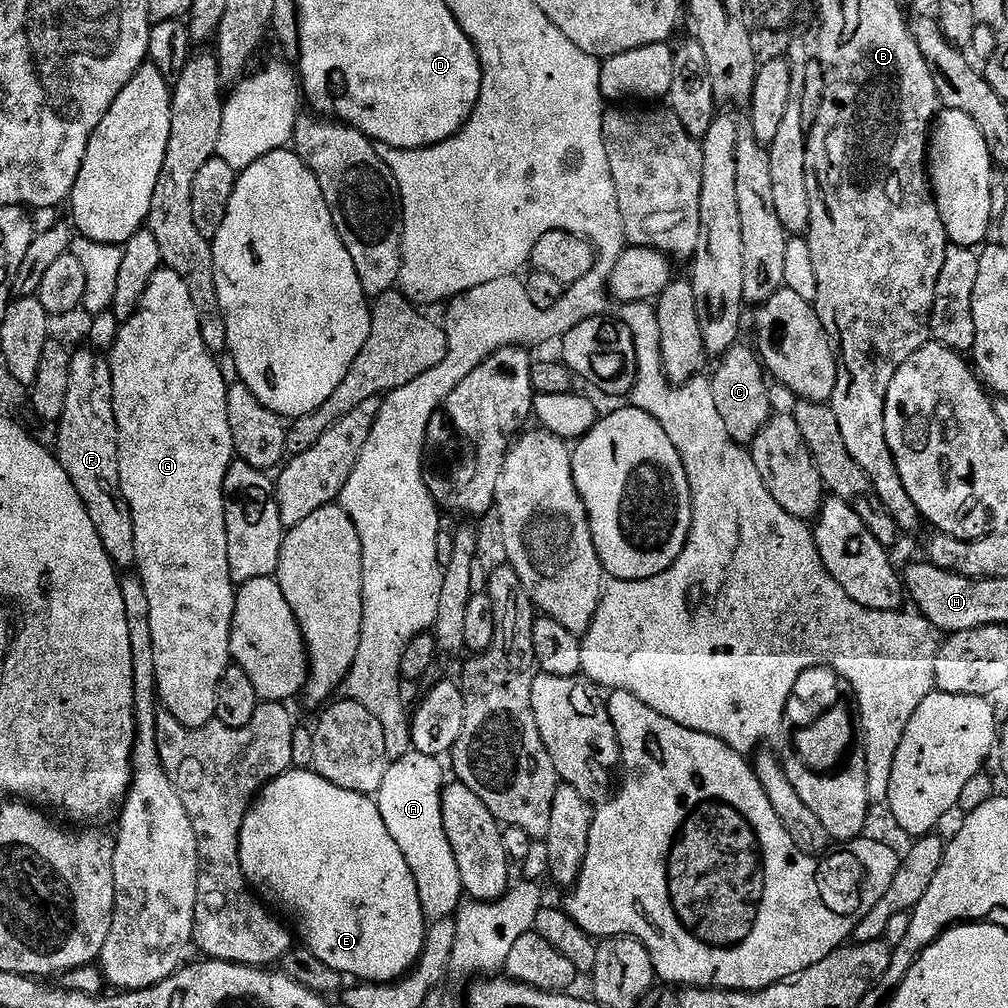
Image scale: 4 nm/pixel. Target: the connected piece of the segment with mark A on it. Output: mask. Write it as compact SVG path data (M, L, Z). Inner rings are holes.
M415 750L407 752L402 758L389 763L378 793L378 810L386 822L386 830L390 830L390 838L398 842L398 850L402 850L414 874L424 915L429 921L455 917L461 900L466 896L462 874L458 874L458 862L442 822L446 777L440 763L435 756Z

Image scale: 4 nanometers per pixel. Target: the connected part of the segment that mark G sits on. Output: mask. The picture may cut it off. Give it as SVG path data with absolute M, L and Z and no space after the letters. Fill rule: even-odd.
M161 267L154 274L146 294L142 294L142 302L130 319L123 321L120 332L116 335L110 349L112 365L112 389L114 390L114 418L118 422L118 474L120 489L130 506L130 514L134 522L134 546L136 547L135 571L144 583L146 599L150 601L150 635L154 637L154 670L156 671L156 691L158 700L166 711L178 722L188 728L201 728L216 720L216 695L218 682L222 682L222 674L230 666L232 651L232 619L236 605L237 585L230 578L230 558L226 542L226 514L224 513L224 479L228 468L232 465L236 447L230 434L230 422L226 414L226 394L228 385L222 380L219 363L214 353L208 349L202 338L198 310L194 306L194 298L190 298L190 290L186 282L174 270Z

